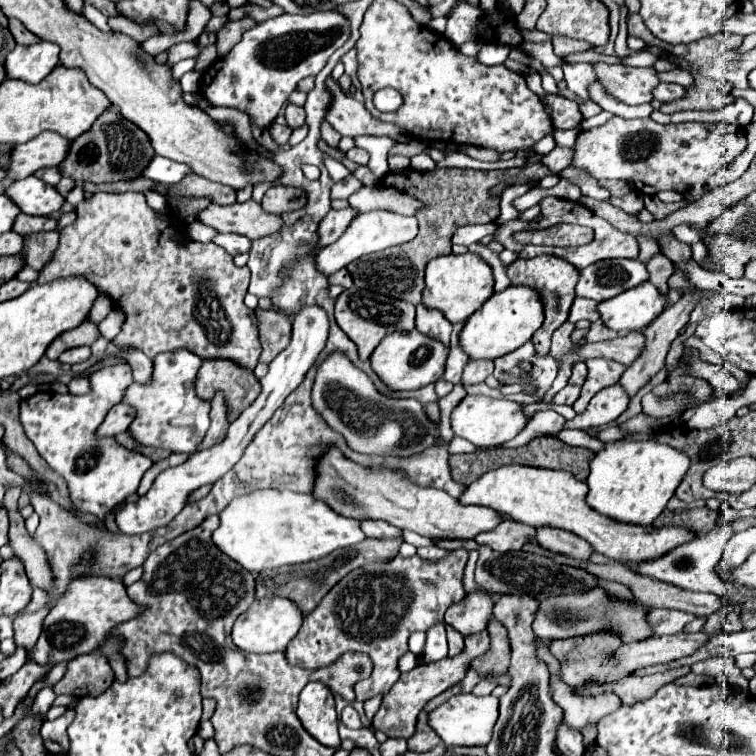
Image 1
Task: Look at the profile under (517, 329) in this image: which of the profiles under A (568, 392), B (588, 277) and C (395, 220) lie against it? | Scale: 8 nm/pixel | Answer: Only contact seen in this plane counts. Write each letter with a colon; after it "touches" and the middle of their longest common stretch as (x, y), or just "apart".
A: apart
B: apart
C: apart

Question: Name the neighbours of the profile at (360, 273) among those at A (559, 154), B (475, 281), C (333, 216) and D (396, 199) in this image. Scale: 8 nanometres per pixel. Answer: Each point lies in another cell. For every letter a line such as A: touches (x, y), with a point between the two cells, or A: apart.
A: touches (545, 165)
B: touches (425, 272)
C: apart
D: touches (406, 194)

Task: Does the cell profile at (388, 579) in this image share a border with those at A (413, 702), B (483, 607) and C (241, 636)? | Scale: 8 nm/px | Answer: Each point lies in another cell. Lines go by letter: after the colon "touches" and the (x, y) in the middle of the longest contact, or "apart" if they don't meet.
A: touches (393, 684)
B: touches (451, 604)
C: touches (295, 634)

